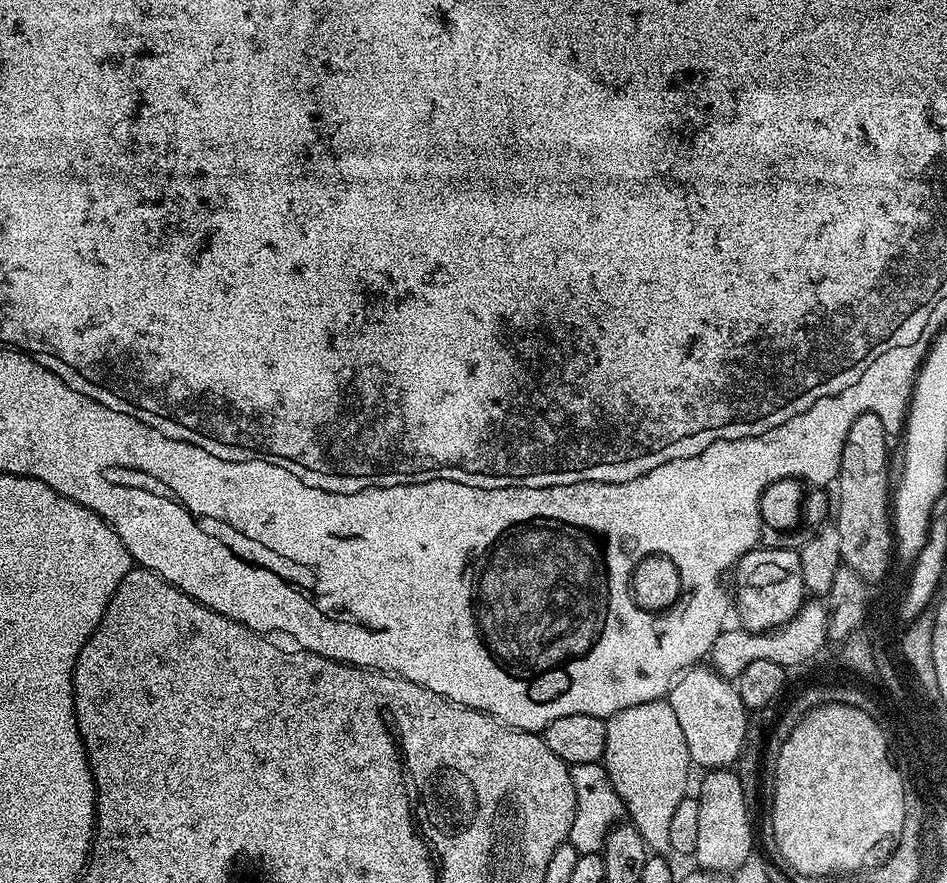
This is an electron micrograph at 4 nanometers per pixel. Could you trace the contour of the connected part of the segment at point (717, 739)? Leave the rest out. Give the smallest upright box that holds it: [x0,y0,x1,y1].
[666,666,750,770]

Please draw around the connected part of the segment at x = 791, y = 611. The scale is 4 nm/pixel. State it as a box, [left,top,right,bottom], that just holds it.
[734,547,806,632]

